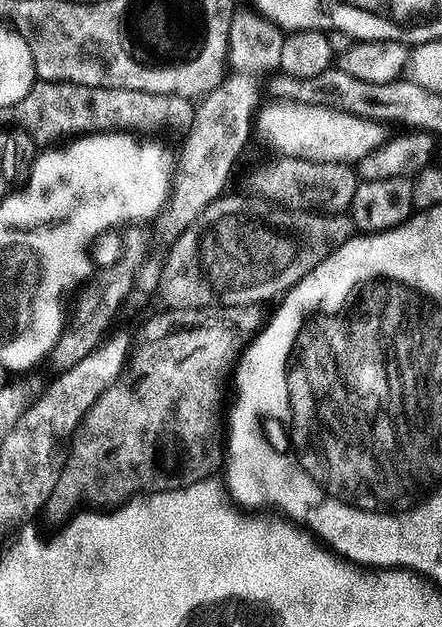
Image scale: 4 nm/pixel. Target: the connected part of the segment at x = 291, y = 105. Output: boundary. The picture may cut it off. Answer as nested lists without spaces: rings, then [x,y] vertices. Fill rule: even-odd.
[[[288,99],[266,103],[257,110],[254,117],[257,136],[260,135],[274,150],[278,151],[277,154],[287,158],[312,160],[315,163],[358,163],[362,157],[384,143],[390,135],[390,131],[387,131],[385,125],[378,121],[372,121],[371,116],[354,114],[349,110],[332,105],[326,107]]]

